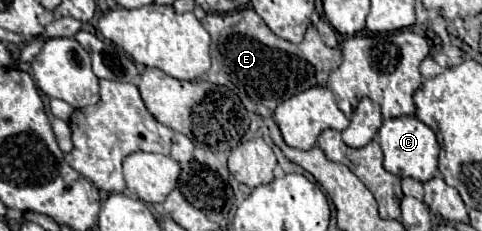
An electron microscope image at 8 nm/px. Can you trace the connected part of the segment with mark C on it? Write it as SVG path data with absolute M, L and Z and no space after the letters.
M399 116L391 120L383 120L383 126L379 128L379 146L385 154L383 166L401 178L415 178L419 182L427 182L433 178L437 170L437 156L439 156L439 144L429 126L425 126L415 116Z

